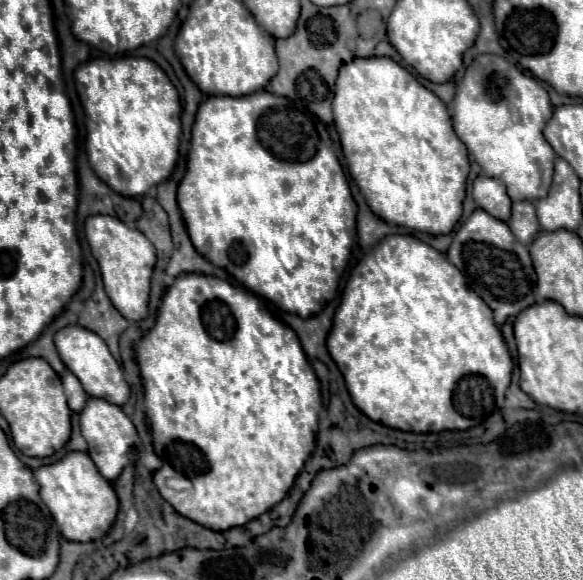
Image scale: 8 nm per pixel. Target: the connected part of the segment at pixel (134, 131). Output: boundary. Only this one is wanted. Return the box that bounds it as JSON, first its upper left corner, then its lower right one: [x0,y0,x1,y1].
[76,58,180,198]

